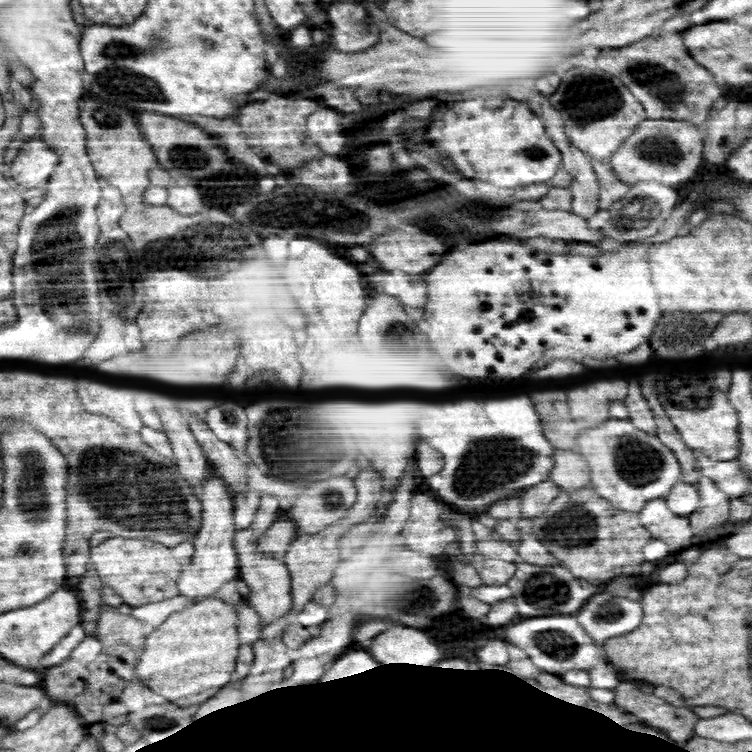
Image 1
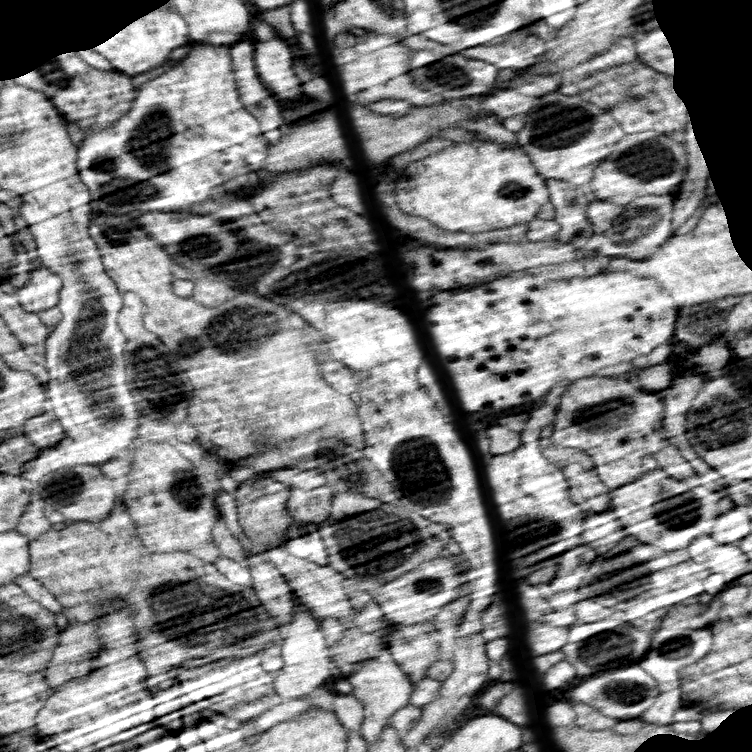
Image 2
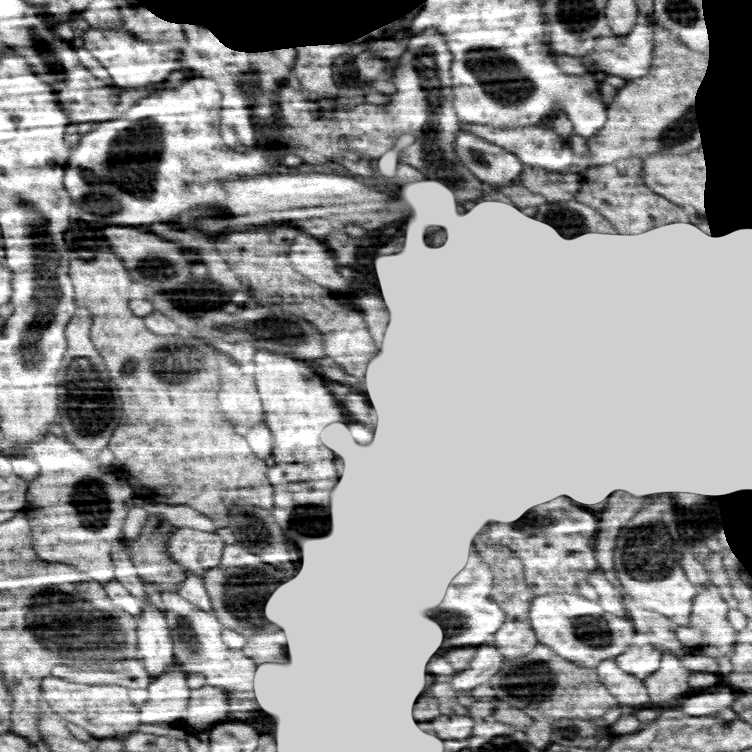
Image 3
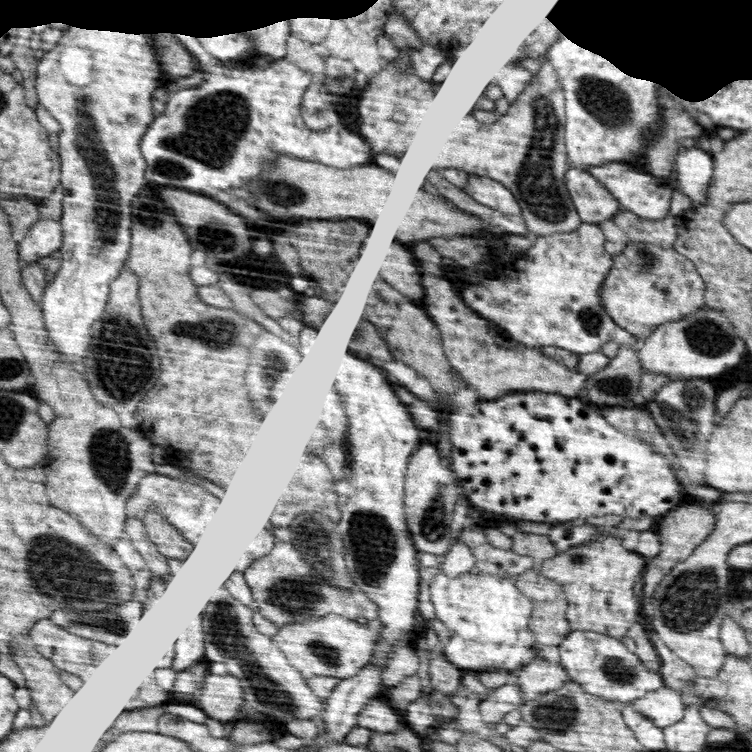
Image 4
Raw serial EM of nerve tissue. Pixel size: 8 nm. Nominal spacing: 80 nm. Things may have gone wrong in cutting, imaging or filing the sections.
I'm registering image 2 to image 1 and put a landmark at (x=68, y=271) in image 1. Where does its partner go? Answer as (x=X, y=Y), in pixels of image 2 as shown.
(x=102, y=378)

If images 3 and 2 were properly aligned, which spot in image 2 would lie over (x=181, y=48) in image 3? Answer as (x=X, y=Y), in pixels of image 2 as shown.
(x=176, y=24)

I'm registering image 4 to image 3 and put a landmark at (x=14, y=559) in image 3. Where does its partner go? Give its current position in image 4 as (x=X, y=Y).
(x=28, y=501)

